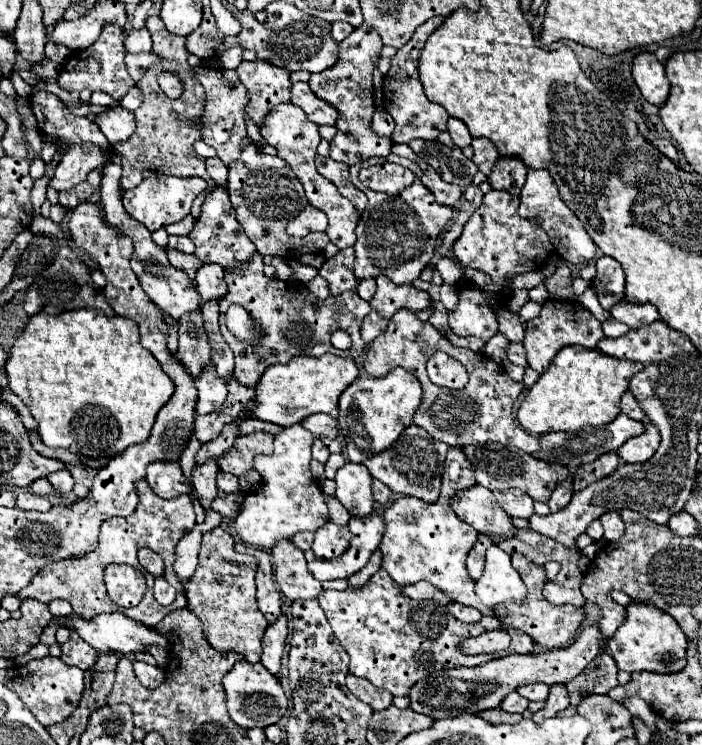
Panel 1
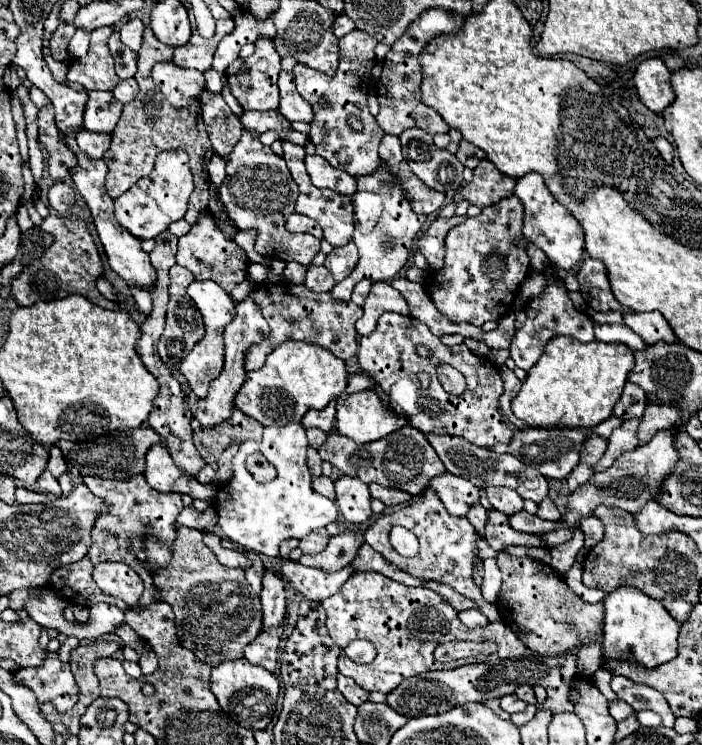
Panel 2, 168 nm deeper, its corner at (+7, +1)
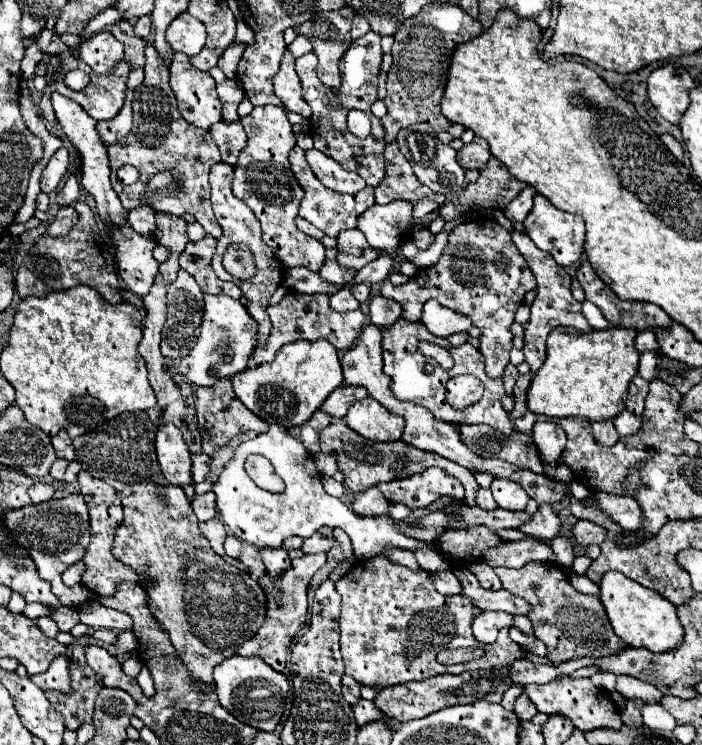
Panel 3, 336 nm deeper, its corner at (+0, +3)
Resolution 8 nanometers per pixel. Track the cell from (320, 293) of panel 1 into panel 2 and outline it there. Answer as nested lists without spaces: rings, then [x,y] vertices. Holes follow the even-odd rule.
[[[309,266],[307,278],[305,278],[305,286],[309,290],[313,290],[313,292],[331,292],[335,282],[333,282],[333,278],[327,272],[325,266]]]

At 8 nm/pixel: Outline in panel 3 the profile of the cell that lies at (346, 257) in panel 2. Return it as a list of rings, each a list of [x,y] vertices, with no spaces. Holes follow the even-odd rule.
[[[344,230],[338,236],[338,262],[344,268],[352,268],[352,270],[360,270],[366,264],[370,264],[372,260],[376,260],[376,256],[380,256],[380,252],[376,252],[376,248],[370,248],[364,234],[360,230]]]

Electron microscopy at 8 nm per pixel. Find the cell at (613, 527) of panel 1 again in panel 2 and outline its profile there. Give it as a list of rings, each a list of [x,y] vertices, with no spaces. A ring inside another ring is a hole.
[[[597,516],[581,520],[579,528],[585,532],[585,548],[593,548],[597,542],[601,542],[605,534],[605,526],[601,526],[601,520]]]

